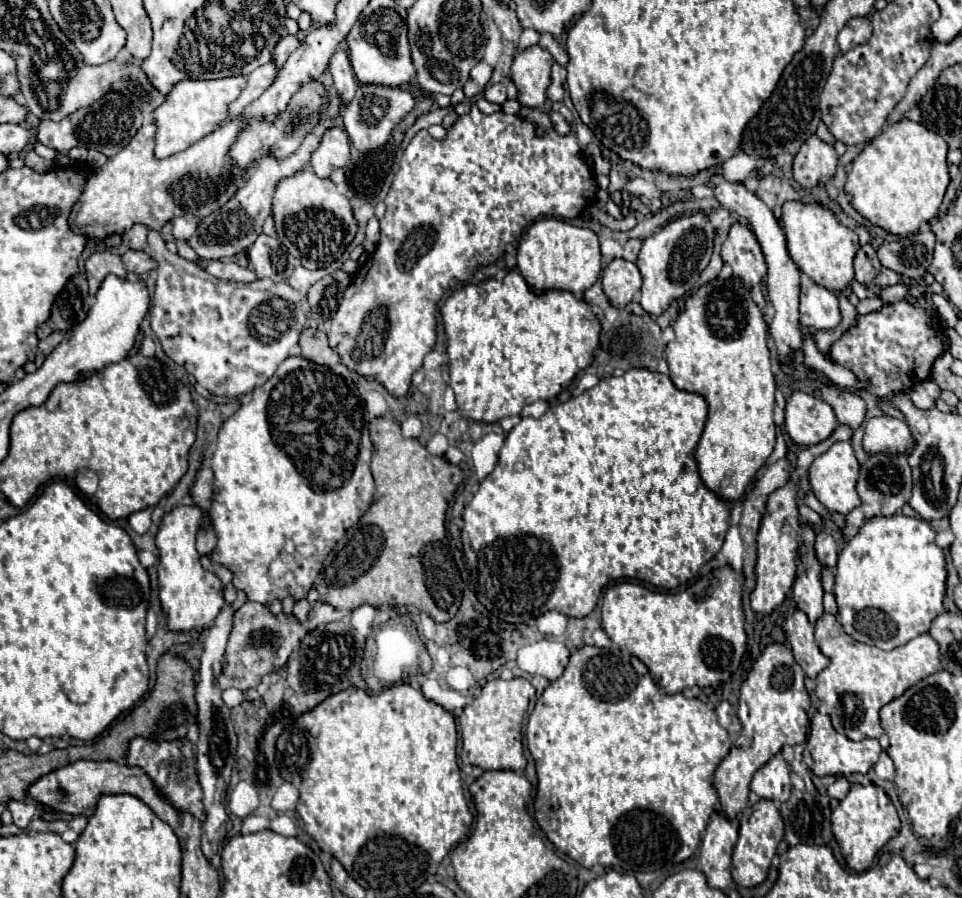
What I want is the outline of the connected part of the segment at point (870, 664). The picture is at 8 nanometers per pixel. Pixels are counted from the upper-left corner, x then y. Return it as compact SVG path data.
M824 613L814 625L814 637L820 651L830 659L830 665L814 679L814 693L826 705L828 715L832 717L832 727L852 741L862 741L866 737L878 739L884 733L878 719L880 707L900 697L920 679L936 673L940 667L938 643L928 633L922 633L892 651L882 651L874 645L854 641L842 629L836 615Z

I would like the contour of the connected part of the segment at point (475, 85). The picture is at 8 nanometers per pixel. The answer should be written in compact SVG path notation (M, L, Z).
M480 61L472 71L470 71L470 79L464 87L464 93L466 97L476 97L480 95L486 85L490 83L490 77L492 77L492 67L486 63L486 61Z

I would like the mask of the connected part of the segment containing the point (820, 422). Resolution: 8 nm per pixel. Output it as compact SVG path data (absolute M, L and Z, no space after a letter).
M794 391L786 401L786 431L798 445L814 445L830 437L838 421L832 407L814 395Z

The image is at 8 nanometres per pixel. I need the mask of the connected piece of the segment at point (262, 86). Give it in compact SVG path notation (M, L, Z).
M274 61L254 69L246 79L248 79L248 85L246 89L242 91L242 95L230 105L230 117L238 117L246 105L250 105L252 101L256 101L272 83L274 83L274 77L278 77L280 73L280 67L274 65Z

